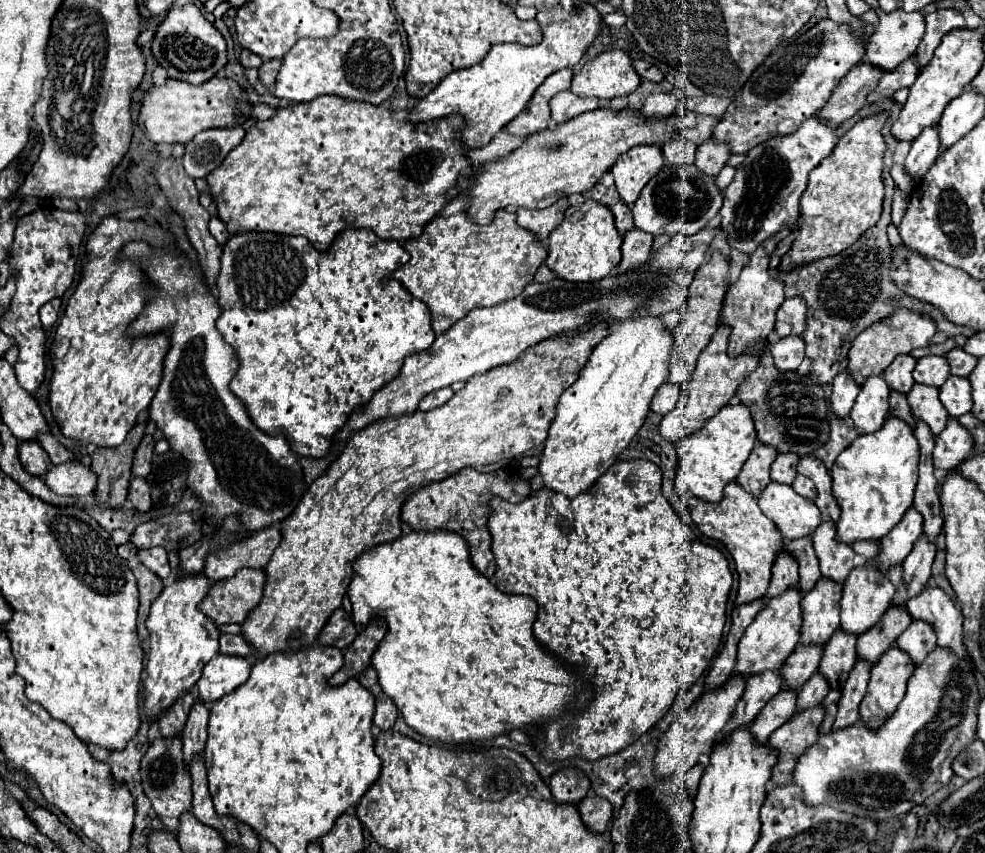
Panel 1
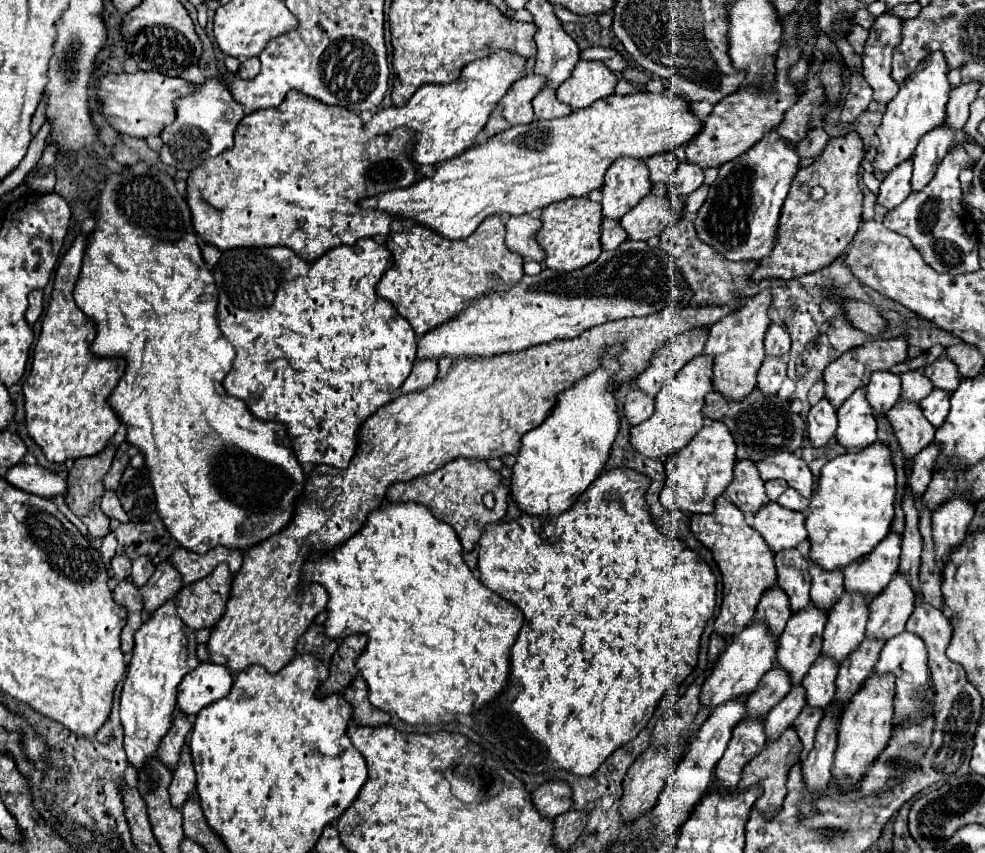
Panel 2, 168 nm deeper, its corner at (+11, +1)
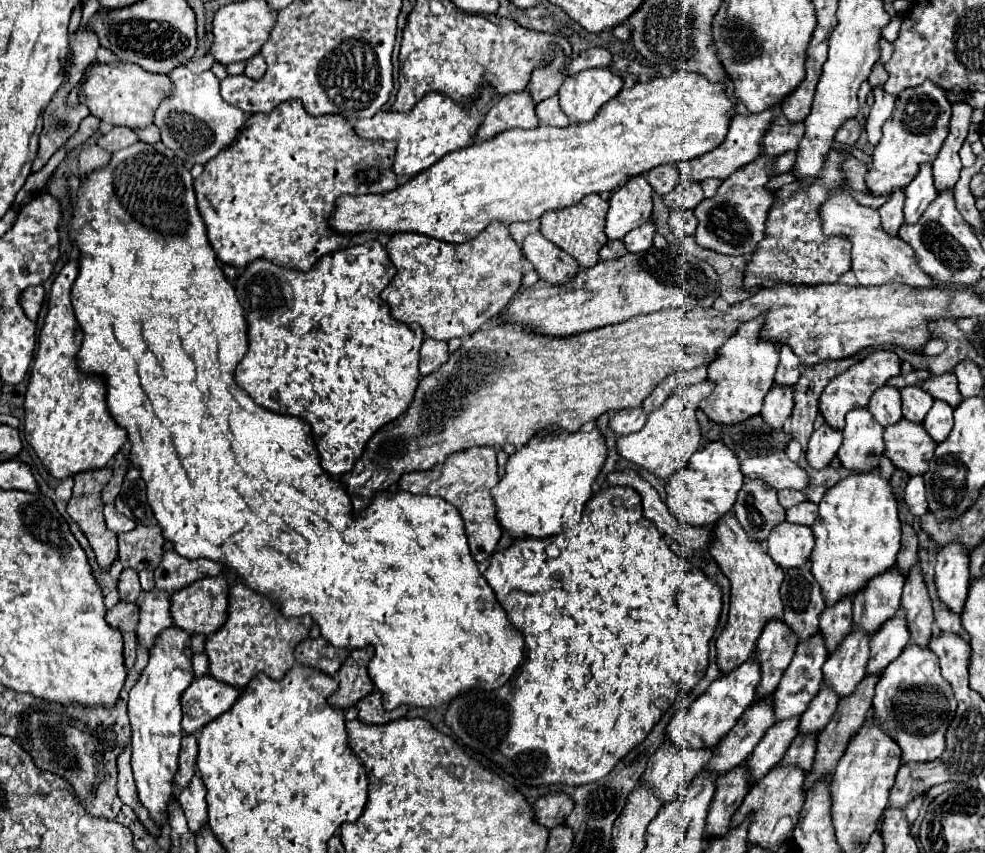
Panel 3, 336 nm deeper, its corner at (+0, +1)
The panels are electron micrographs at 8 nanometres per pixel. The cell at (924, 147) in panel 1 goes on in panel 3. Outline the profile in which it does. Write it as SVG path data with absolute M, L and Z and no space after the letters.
M899 188L879 208L883 230L889 232L891 236L895 236L897 230L901 228L901 224L903 224L903 200L905 200L905 188Z

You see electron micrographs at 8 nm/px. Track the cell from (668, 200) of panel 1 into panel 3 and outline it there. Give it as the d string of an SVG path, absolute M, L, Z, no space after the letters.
M649 220L647 224L631 230L623 238L623 242L625 242L625 246L627 246L629 252L643 252L643 250L647 250L647 248L653 246L653 236L655 234L657 234L657 226L655 226L653 220Z

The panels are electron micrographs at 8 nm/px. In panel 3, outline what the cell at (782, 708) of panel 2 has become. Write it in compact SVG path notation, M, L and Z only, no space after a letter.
M795 716L795 720L783 720L783 724L773 724L767 730L763 740L753 750L751 760L747 760L751 782L759 780L785 756L791 740L797 736L797 726L799 726L799 716Z

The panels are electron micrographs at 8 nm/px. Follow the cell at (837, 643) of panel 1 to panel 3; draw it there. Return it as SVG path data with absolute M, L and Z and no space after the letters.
M823 684L823 688L819 690L819 696L815 696L815 700L811 700L807 712L803 712L799 730L801 732L823 730L837 710L837 700L839 700L839 696L835 696L835 690L827 684Z

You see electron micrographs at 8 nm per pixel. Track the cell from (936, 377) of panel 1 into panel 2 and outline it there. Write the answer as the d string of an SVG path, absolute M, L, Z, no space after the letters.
M922 370L906 372L904 376L900 376L900 380L902 380L900 400L904 402L920 402L932 392L932 384L928 384L928 378L922 374Z

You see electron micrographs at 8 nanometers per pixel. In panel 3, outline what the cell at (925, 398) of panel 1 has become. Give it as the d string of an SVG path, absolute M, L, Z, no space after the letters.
M901 418L897 424L891 424L885 428L883 438L885 438L885 456L891 458L893 466L905 470L909 476L927 472L937 444L931 440L931 436L927 436L927 430L923 428L923 424L911 424L911 420Z

